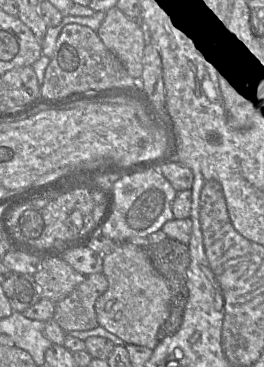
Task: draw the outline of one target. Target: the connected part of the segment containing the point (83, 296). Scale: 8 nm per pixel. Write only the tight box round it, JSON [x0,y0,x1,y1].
[53,273,108,333]

